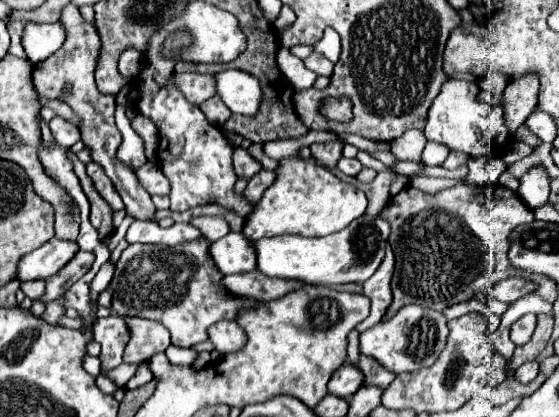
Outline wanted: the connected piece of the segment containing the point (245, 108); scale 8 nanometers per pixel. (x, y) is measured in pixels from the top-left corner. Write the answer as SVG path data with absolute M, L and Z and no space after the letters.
M222 70L214 74L216 94L236 114L252 116L260 106L260 84L254 76L240 70Z

